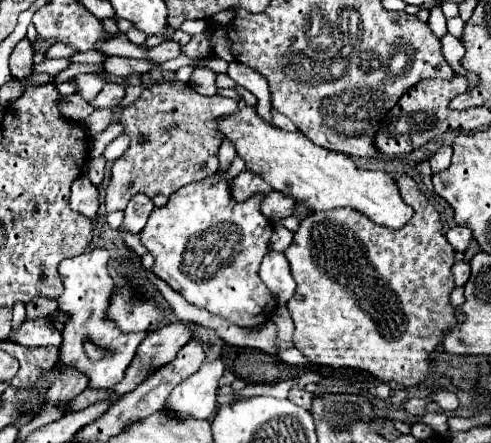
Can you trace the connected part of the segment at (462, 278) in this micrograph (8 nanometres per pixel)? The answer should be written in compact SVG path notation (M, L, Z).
M457 262L457 264L453 264L451 272L453 272L455 286L463 286L467 282L467 278L469 278L469 264L467 262Z

